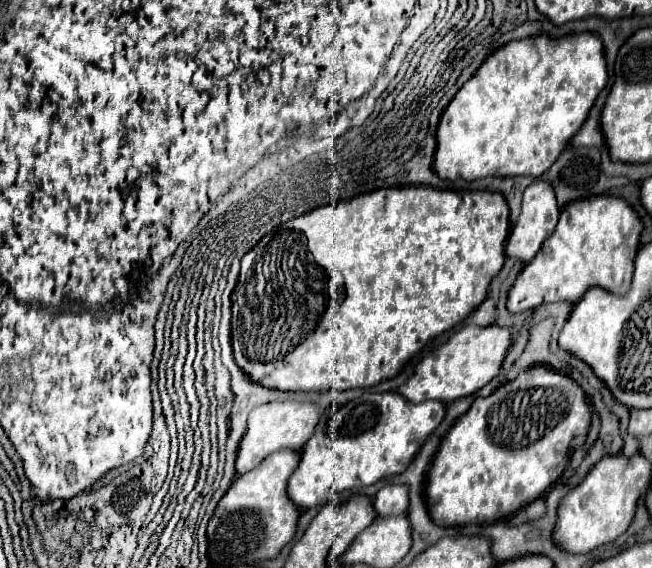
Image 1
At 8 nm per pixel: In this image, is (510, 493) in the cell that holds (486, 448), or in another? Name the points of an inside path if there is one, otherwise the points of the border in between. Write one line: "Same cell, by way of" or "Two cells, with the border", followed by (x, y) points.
Same cell, by way of (503, 496)

